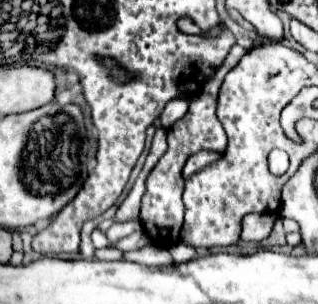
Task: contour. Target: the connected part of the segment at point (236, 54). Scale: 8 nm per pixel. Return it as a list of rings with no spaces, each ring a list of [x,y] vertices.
[[[235,44],[231,48],[227,60],[223,62],[223,66],[215,72],[215,76],[189,100],[187,114],[167,130],[167,144],[169,144],[167,152],[161,156],[161,160],[157,162],[153,172],[149,174],[147,192],[145,192],[143,204],[141,204],[141,222],[145,224],[145,230],[151,236],[151,240],[161,248],[169,248],[169,246],[179,242],[179,232],[181,232],[181,226],[183,226],[183,212],[185,212],[183,200],[181,200],[185,180],[181,178],[181,170],[183,170],[183,164],[187,162],[187,158],[195,152],[201,152],[201,150],[212,150],[220,154],[227,150],[225,130],[215,116],[217,90],[221,88],[225,74],[231,68],[235,68],[235,64],[241,60],[241,56],[247,54],[249,50],[251,48],[243,48]]]

